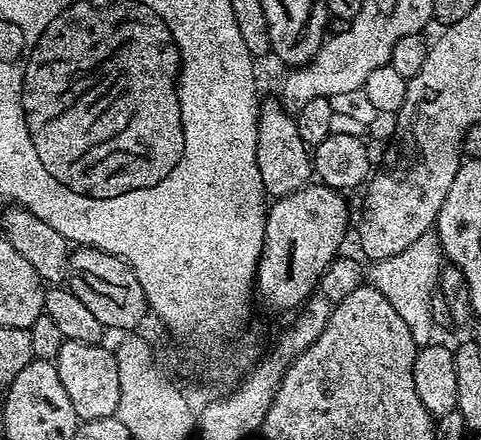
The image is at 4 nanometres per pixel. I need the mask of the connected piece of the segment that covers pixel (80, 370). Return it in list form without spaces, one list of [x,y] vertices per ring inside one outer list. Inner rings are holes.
[[[63,340],[60,354],[52,361],[79,421],[108,418],[115,415],[120,406],[120,370],[116,366],[114,352],[106,347],[105,343]]]

